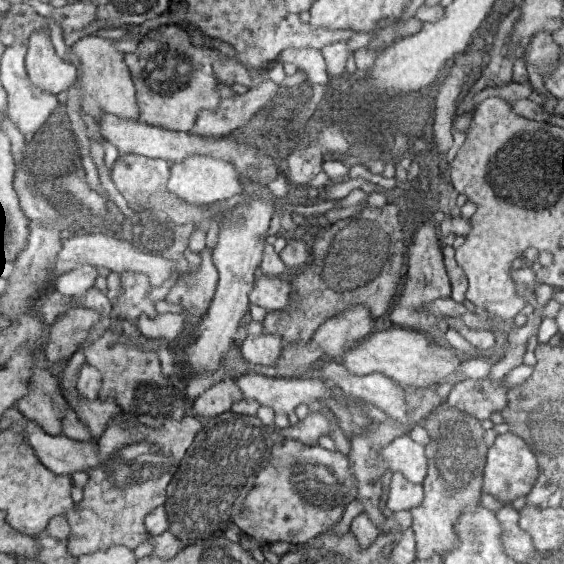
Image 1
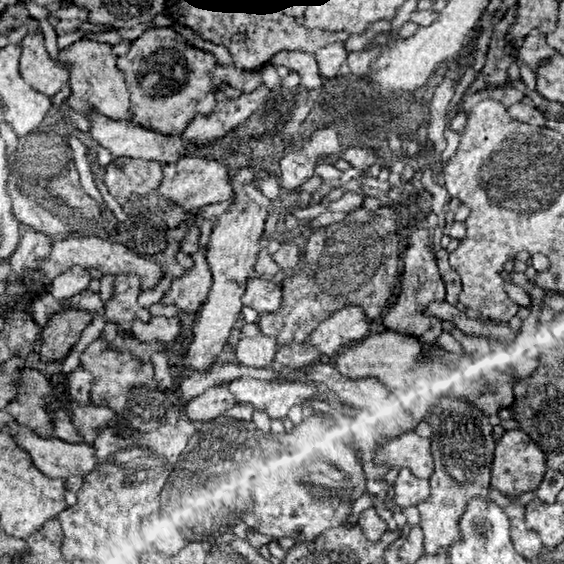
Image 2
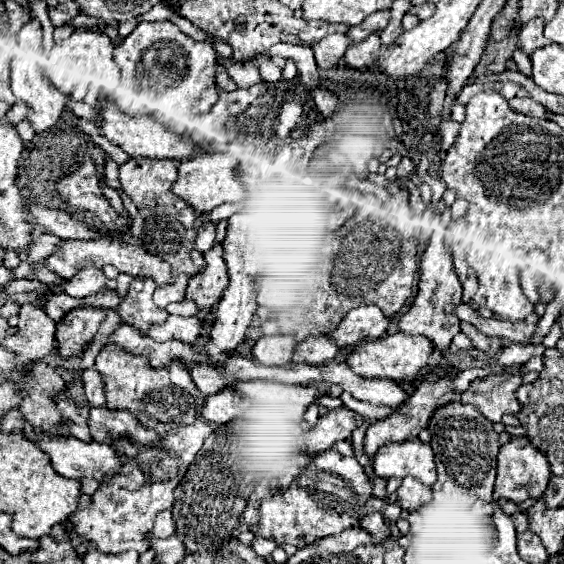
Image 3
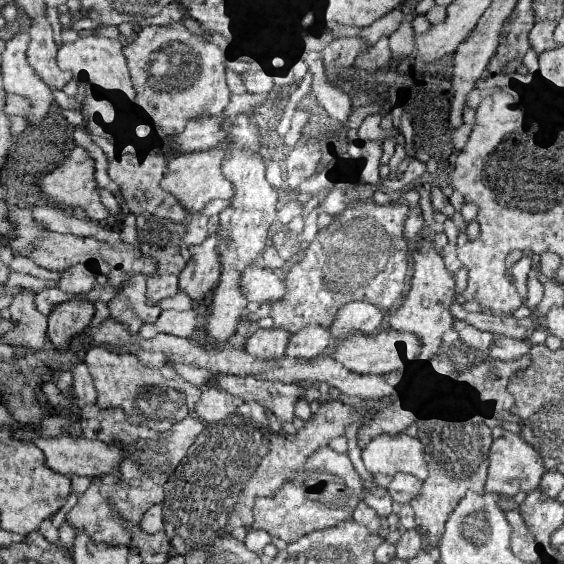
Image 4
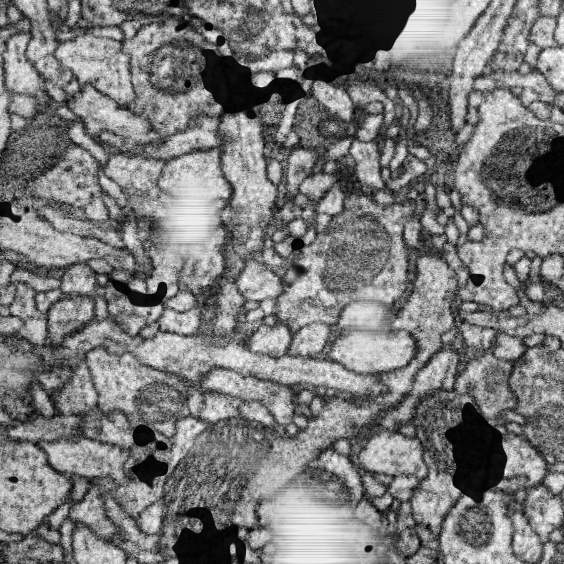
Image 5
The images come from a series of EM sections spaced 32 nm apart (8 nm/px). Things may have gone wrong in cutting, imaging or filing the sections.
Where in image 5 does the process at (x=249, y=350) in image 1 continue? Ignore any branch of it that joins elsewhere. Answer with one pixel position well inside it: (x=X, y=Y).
(x=268, y=340)

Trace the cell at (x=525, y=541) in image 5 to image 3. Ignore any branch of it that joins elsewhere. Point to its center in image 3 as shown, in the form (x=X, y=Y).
(x=531, y=548)

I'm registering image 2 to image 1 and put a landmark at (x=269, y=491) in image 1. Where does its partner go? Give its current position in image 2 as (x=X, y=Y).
(x=274, y=485)

